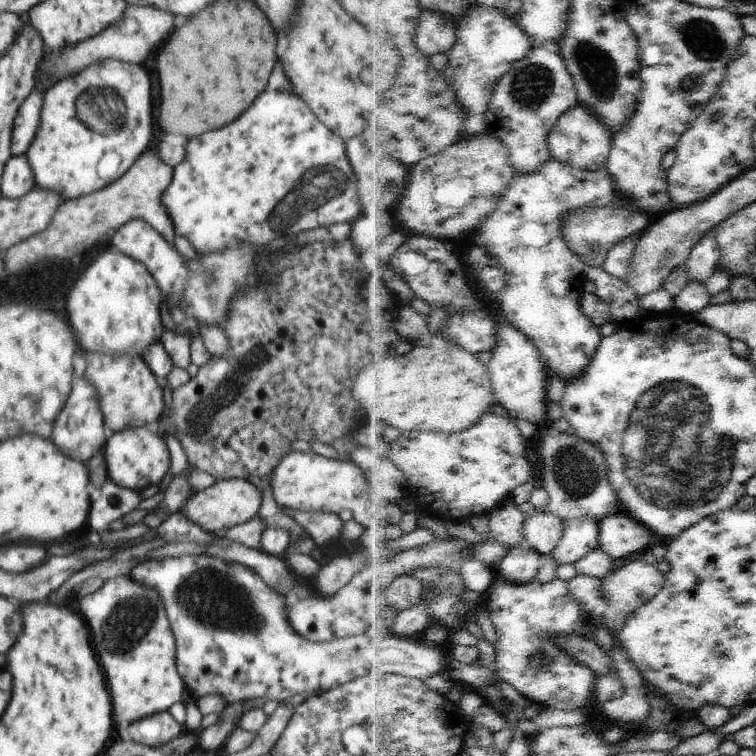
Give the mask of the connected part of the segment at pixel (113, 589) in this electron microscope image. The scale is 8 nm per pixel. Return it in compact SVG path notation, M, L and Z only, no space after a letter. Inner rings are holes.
M120 575L104 581L100 590L84 596L80 600L80 610L88 620L94 650L106 672L116 722L124 720L132 724L140 718L168 712L172 705L184 702L186 688L176 670L176 641L168 622L164 602L156 590L142 586L140 582L132 580L129 575Z

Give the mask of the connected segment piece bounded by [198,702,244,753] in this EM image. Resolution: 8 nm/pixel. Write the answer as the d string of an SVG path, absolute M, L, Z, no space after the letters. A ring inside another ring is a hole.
M234 702L234 704L225 705L222 709L220 722L216 722L216 726L200 730L200 746L198 750L213 753L221 751L221 746L225 744L229 734L238 726L237 719L240 718L240 712L244 708L242 704L244 702Z

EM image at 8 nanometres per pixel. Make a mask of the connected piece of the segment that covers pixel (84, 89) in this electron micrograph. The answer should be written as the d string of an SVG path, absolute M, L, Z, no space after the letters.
M104 60L80 74L56 82L43 95L40 128L26 152L35 186L62 194L62 202L82 198L122 178L152 142L152 84L144 68L120 60Z

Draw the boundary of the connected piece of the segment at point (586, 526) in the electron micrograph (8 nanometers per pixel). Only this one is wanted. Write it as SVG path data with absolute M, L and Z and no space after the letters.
M582 517L566 520L565 537L553 554L560 566L577 566L590 552L600 547L603 517Z

